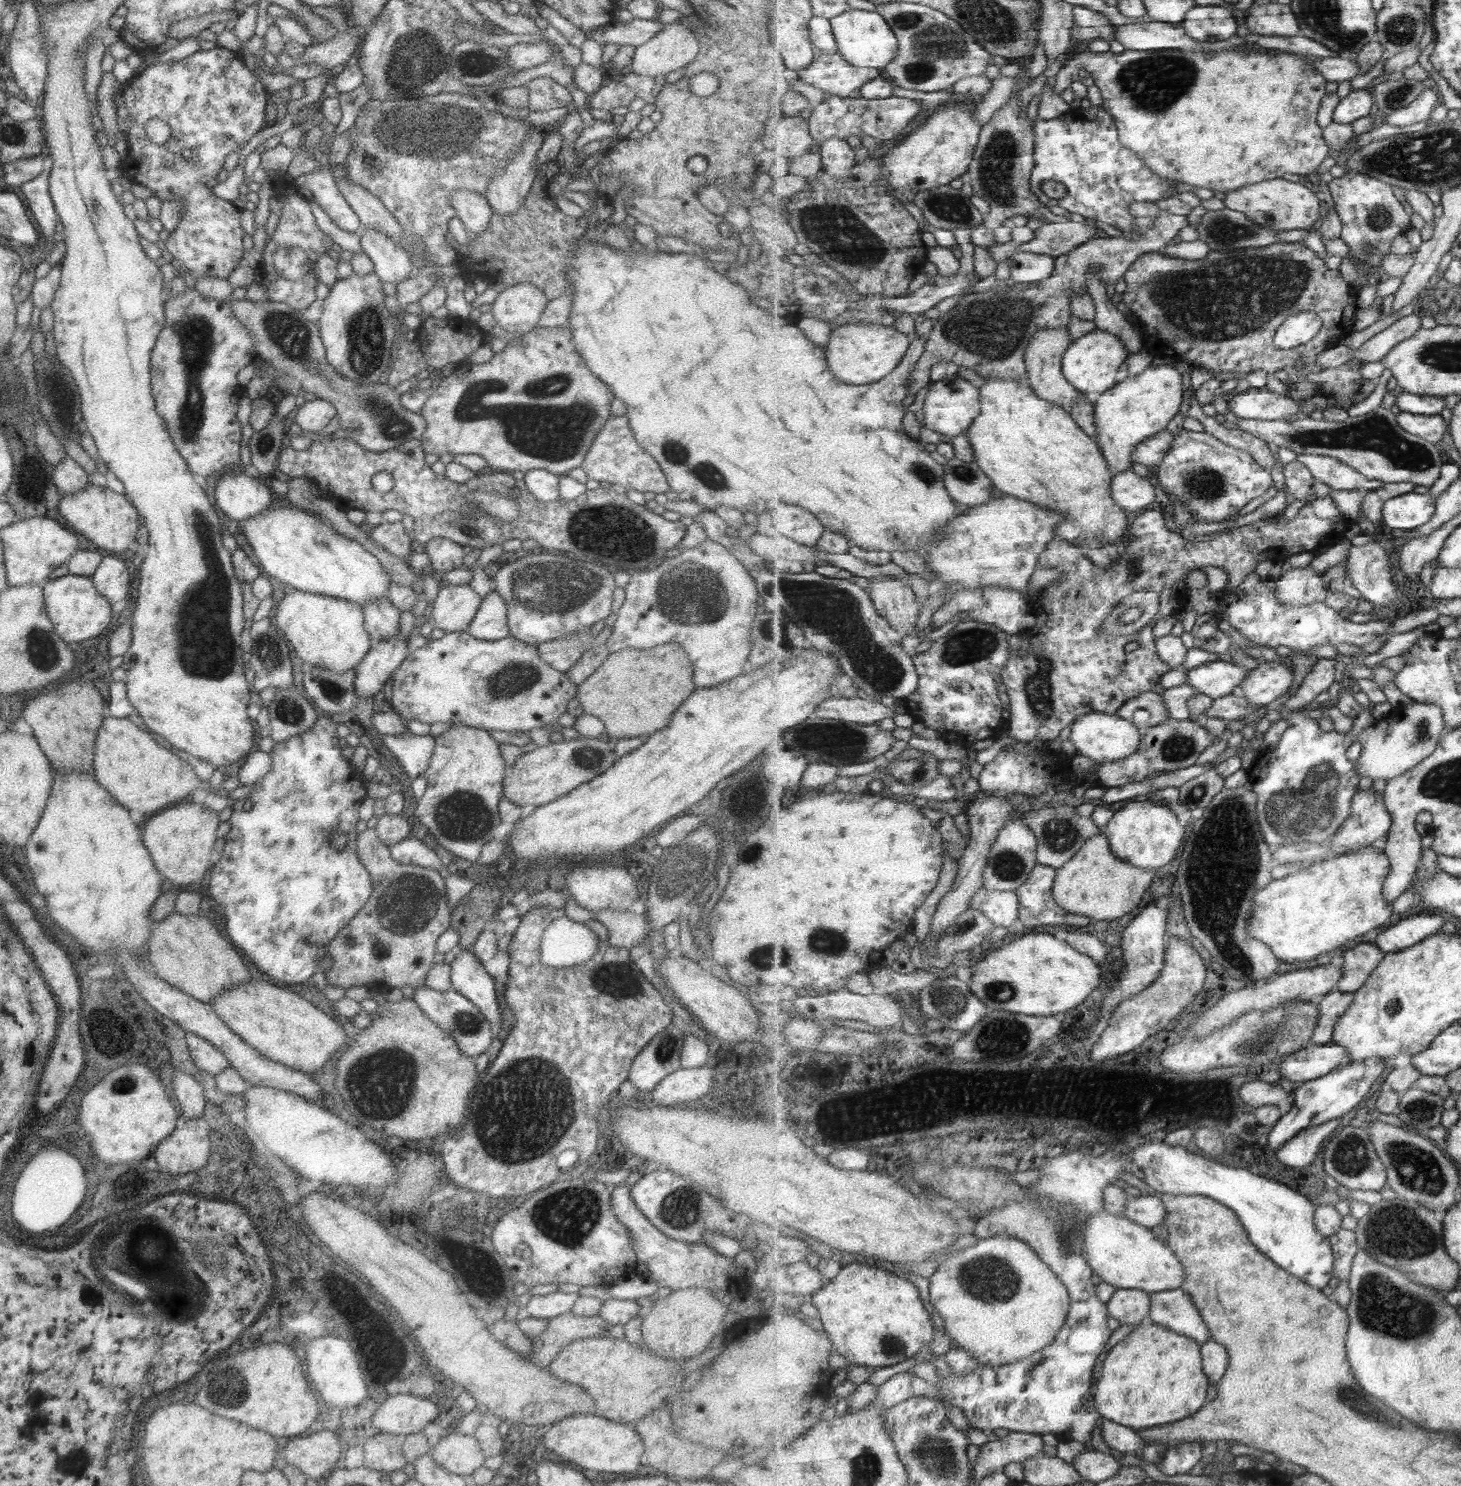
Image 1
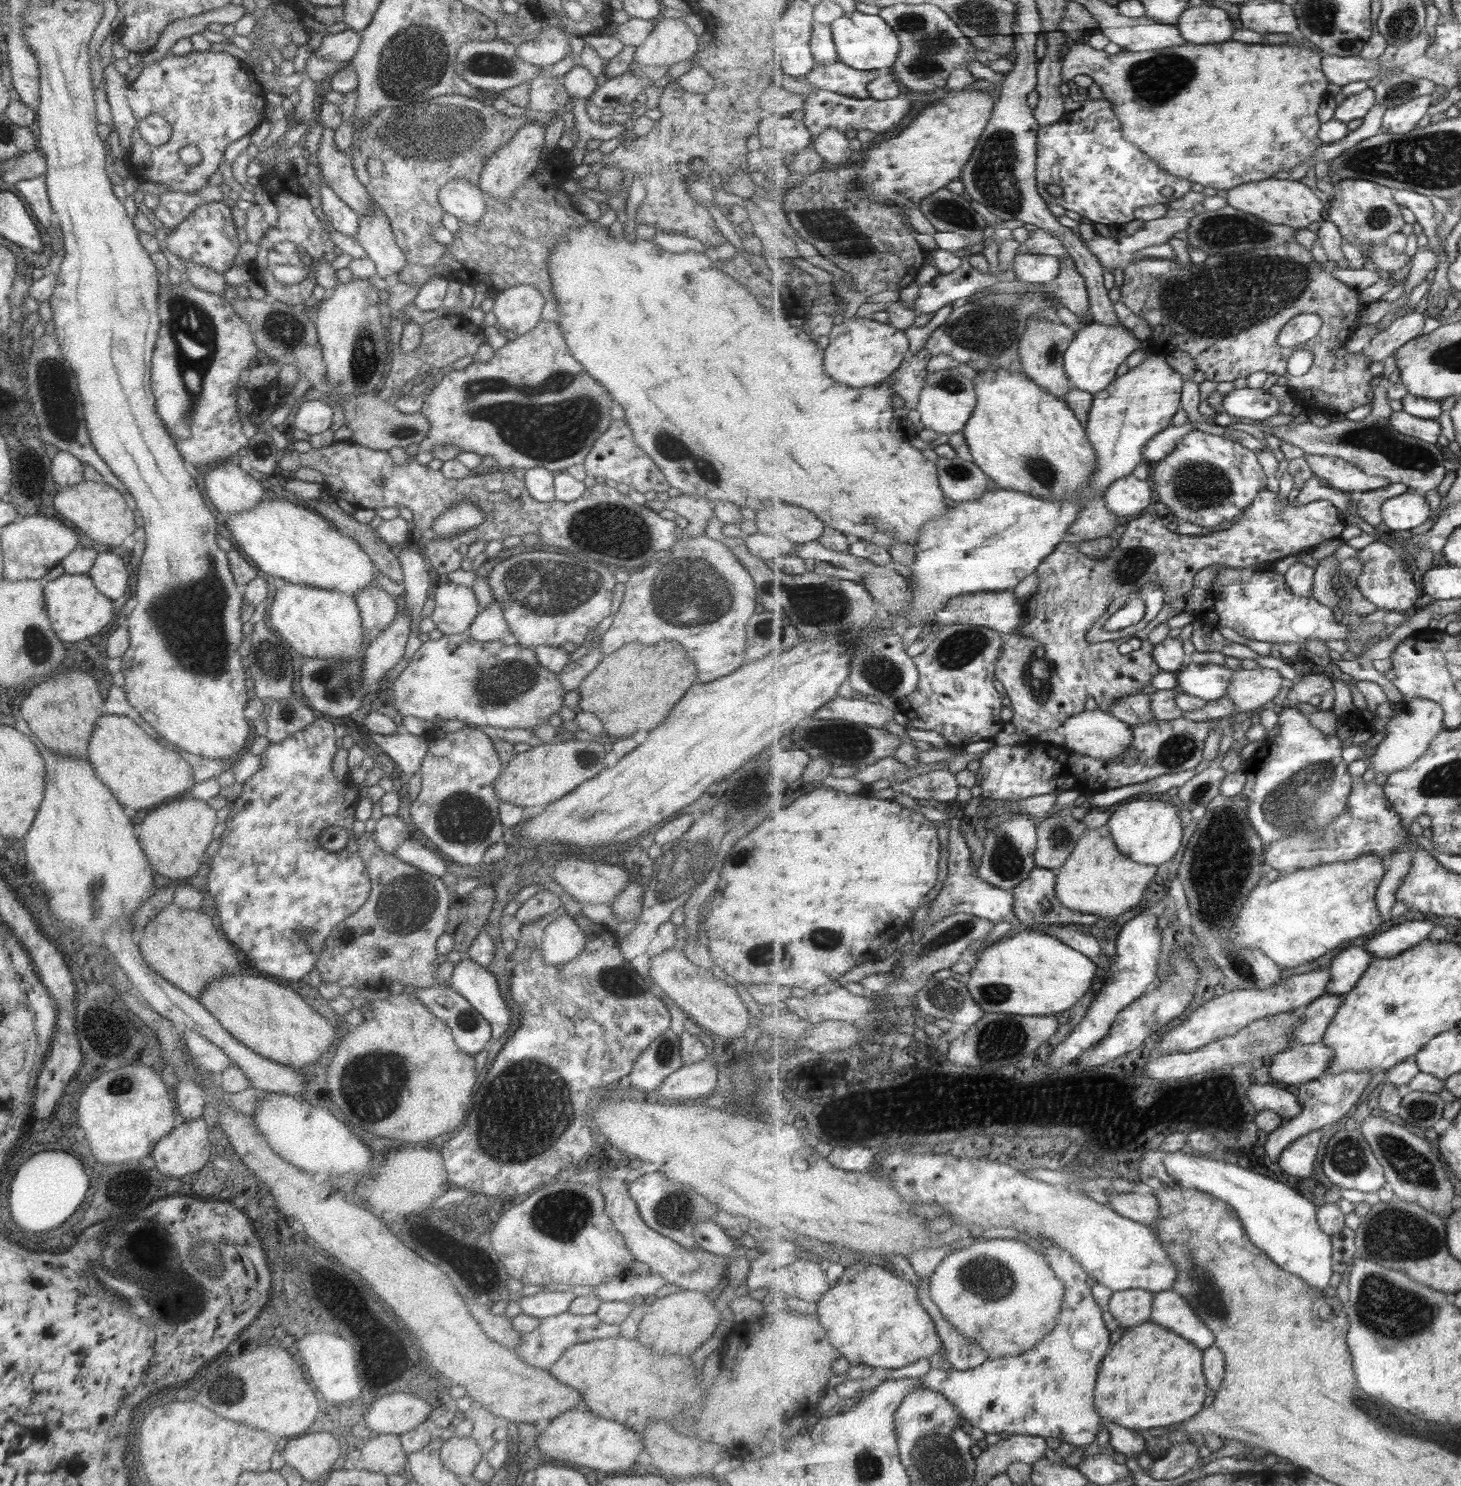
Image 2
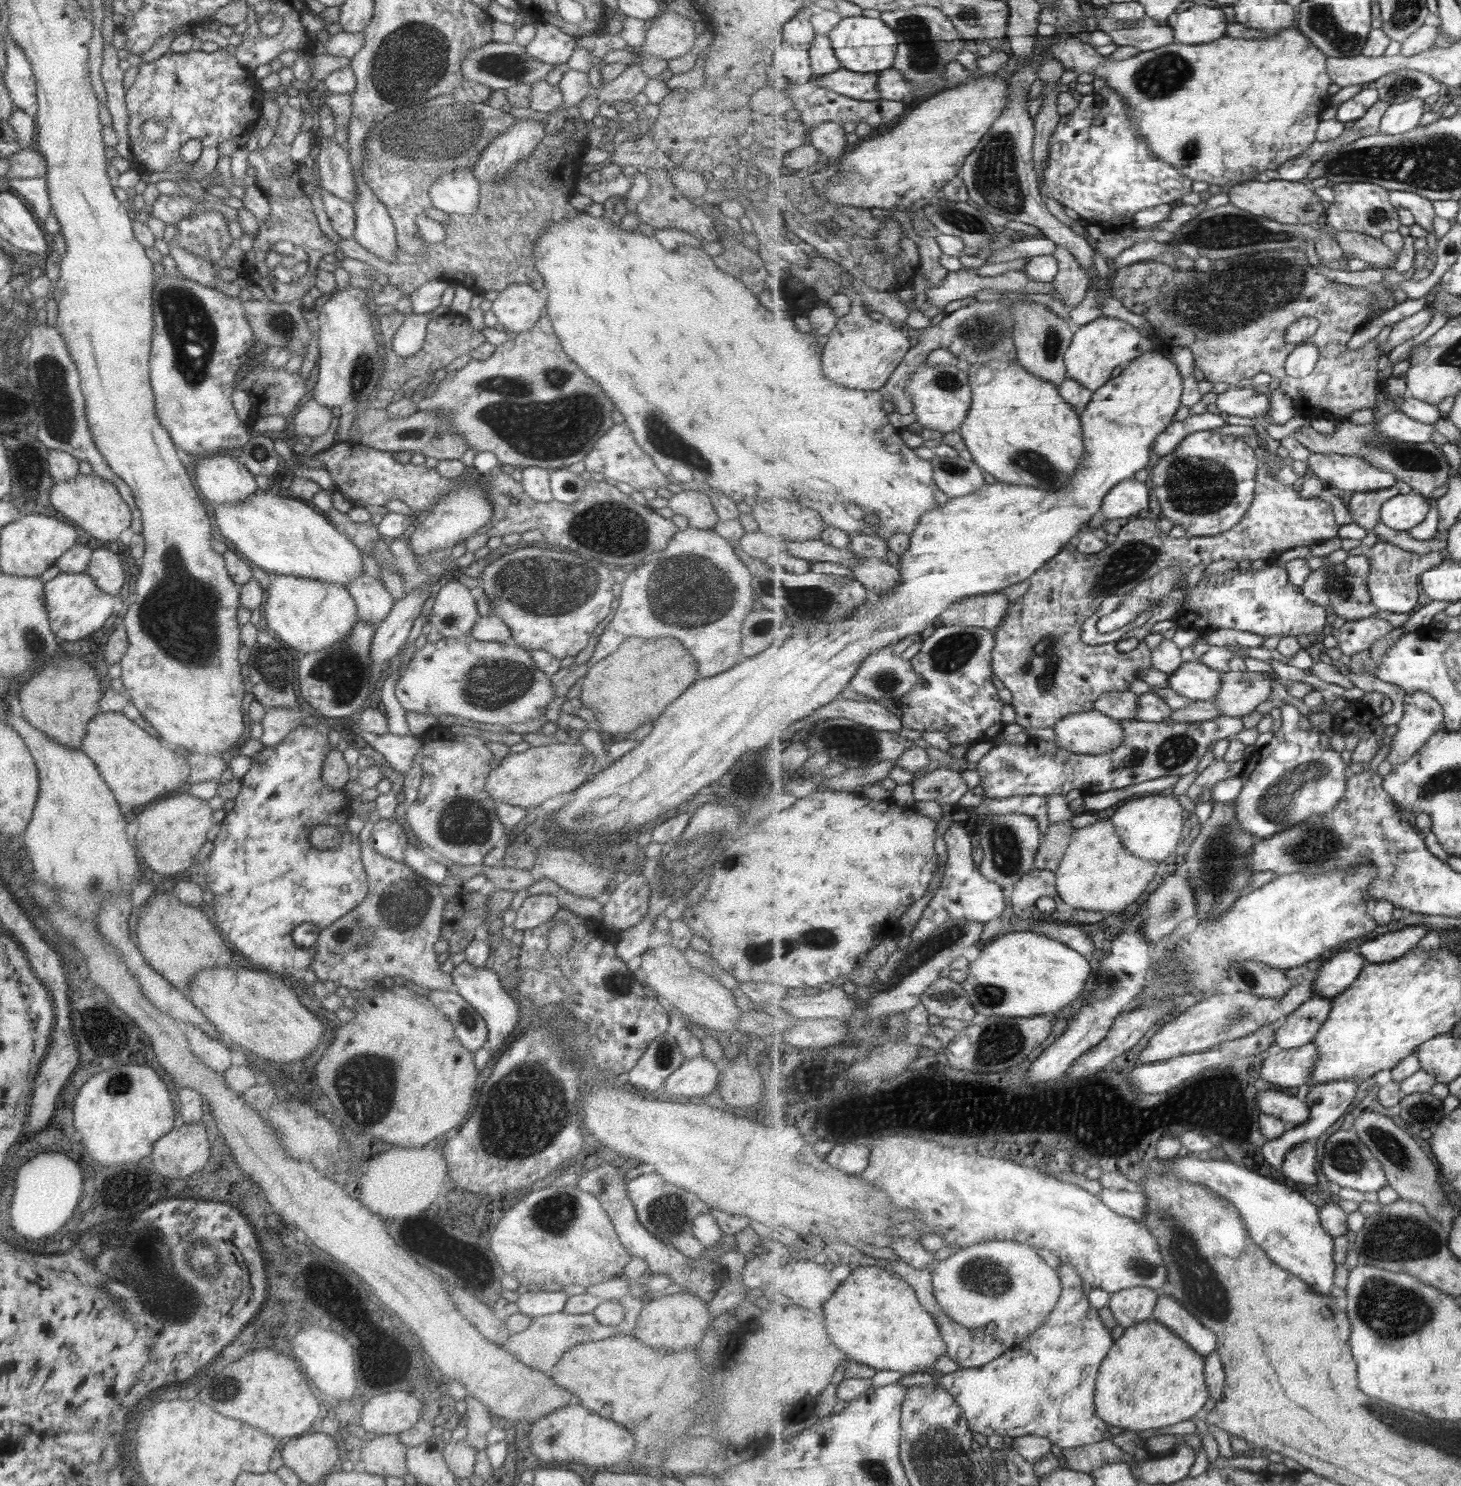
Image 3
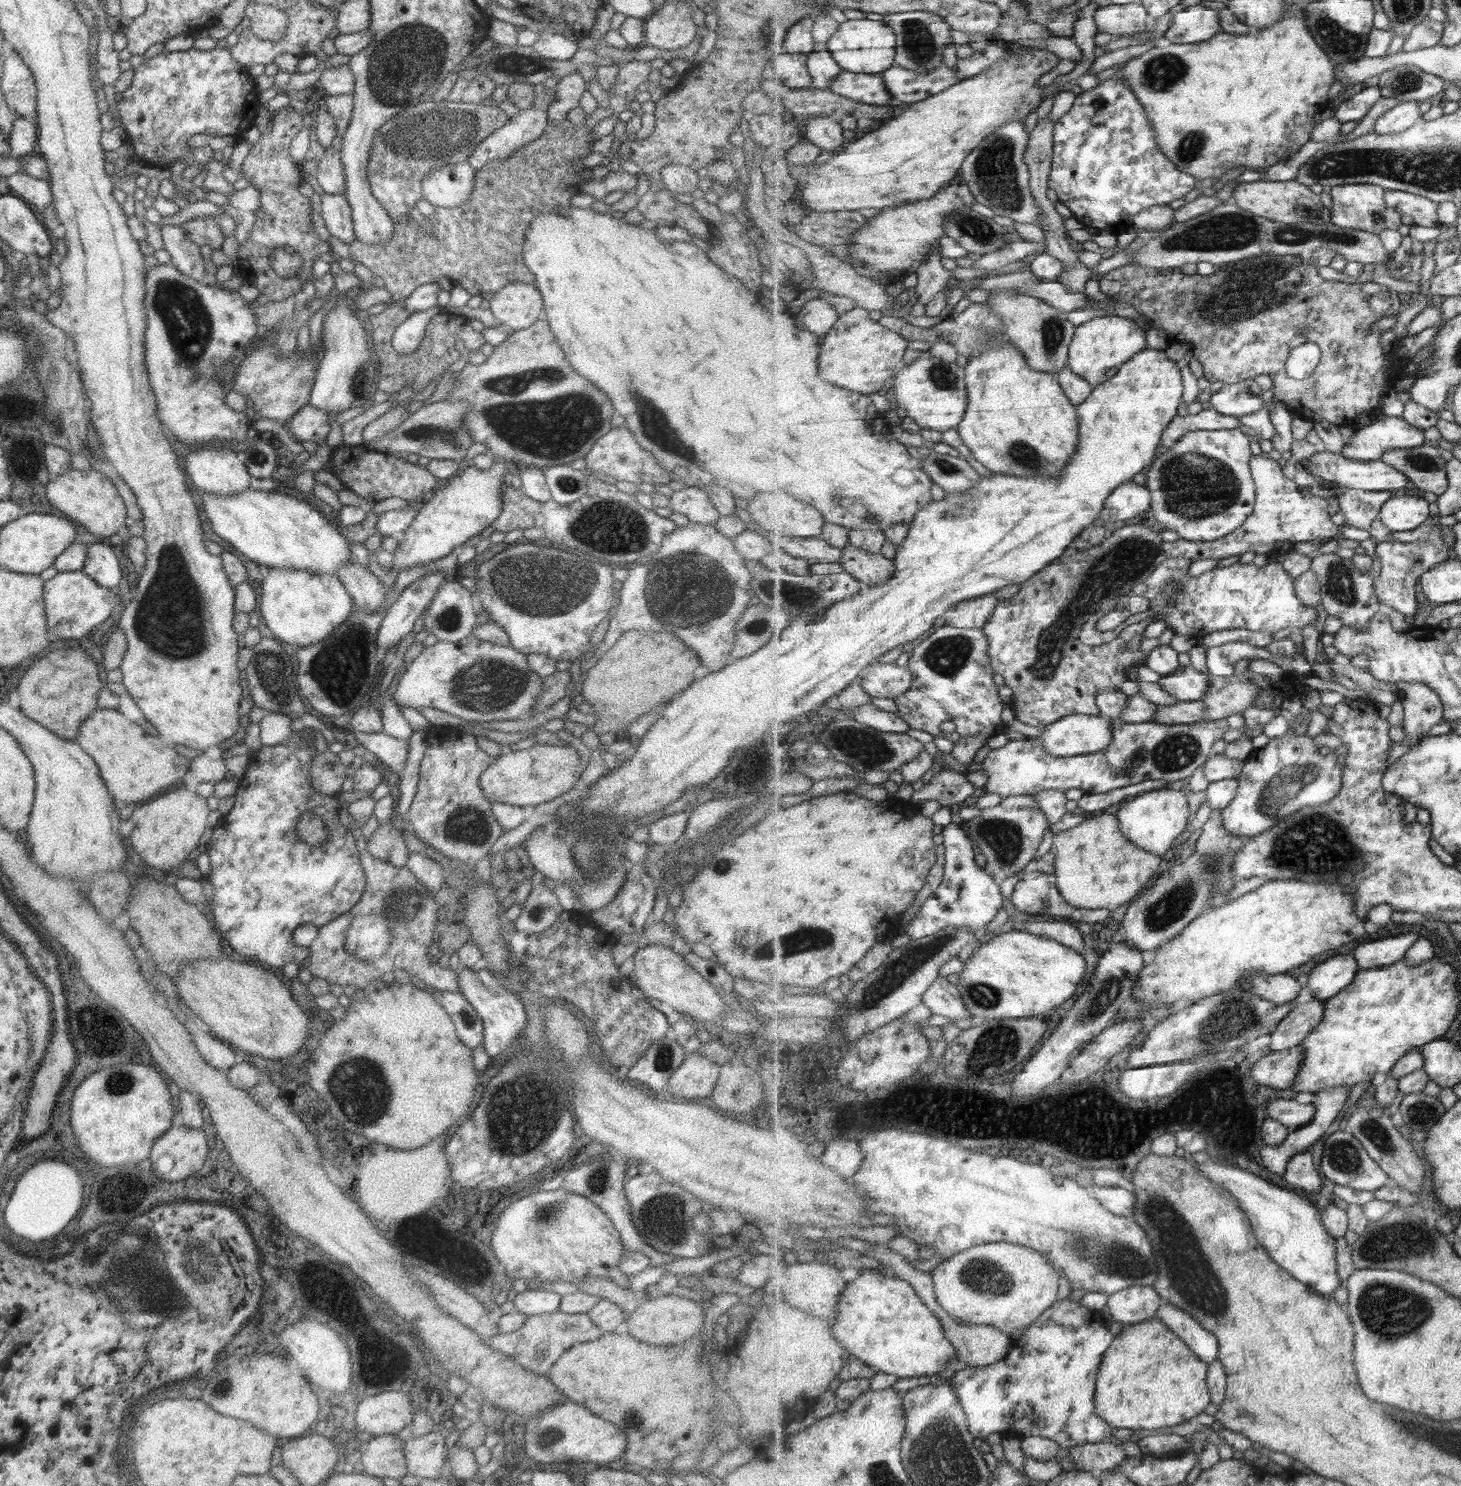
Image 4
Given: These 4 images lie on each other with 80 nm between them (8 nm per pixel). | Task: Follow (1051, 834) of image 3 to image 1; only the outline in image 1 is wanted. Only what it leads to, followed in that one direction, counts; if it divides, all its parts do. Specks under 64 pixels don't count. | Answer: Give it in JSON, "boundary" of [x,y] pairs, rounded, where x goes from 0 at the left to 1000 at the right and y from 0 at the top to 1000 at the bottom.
{"boundary":[[[730,542],[715,542],[710,545],[704,545],[700,549],[704,557],[709,561],[710,565],[710,579],[715,583],[728,584],[743,569],[748,563],[754,561],[747,549],[737,548],[736,543]]]}

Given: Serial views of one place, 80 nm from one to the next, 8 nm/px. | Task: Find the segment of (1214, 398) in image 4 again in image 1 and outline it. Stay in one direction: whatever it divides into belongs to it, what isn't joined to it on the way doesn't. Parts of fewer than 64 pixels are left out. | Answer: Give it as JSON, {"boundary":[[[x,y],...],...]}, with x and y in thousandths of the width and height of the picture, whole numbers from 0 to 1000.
{"boundary":[[[867,260],[855,261],[847,264],[841,271],[841,274],[847,281],[863,283],[875,283],[890,277],[890,272],[885,267],[871,264]]]}

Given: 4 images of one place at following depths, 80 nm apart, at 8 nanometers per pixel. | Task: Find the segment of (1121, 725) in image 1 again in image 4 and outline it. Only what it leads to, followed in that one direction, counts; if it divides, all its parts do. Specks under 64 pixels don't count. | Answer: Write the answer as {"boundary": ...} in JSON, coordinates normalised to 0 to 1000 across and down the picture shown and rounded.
{"boundary":[[[736,480],[715,489],[710,497],[724,509],[745,508],[761,502],[762,489],[754,481]]]}

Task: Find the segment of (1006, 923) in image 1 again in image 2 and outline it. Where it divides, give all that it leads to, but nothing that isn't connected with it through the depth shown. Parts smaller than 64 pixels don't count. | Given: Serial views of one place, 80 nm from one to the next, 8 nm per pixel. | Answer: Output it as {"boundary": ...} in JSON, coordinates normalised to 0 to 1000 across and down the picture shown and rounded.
{"boundary":[[[654,555],[650,560],[649,569],[648,590],[645,598],[639,606],[636,614],[636,621],[633,622],[634,625],[652,615],[666,615],[669,618],[677,619],[680,622],[689,620],[689,618],[693,615],[693,608],[695,608],[693,602],[692,600],[682,598],[671,592],[669,585],[667,585],[665,581],[665,571],[662,569],[658,559]]]}

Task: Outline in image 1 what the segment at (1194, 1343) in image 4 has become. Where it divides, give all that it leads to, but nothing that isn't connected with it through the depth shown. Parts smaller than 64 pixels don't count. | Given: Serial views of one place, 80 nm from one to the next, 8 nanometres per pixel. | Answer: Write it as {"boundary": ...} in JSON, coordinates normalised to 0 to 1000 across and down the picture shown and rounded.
{"boundary":[[[811,868],[787,870],[789,882],[786,889],[803,894],[803,896],[815,899],[822,904],[830,900],[830,896],[824,889],[816,872]]]}

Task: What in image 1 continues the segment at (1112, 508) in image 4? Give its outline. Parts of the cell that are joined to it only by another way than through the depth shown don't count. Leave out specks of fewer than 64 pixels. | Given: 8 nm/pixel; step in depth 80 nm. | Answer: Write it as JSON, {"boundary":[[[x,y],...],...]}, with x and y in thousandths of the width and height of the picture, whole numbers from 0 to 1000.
{"boundary":[[[773,316],[762,320],[761,333],[771,345],[784,344],[786,339],[791,338],[791,327],[785,322]]]}

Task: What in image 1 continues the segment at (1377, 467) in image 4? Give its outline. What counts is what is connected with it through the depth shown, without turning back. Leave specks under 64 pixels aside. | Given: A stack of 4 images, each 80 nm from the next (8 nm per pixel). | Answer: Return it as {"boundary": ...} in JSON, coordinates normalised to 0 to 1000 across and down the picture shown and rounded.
{"boundary":[[[888,306],[887,309],[896,315],[901,323],[912,329],[922,331],[923,330],[936,331],[943,330],[948,327],[945,323],[937,323],[927,315],[911,307]]]}

